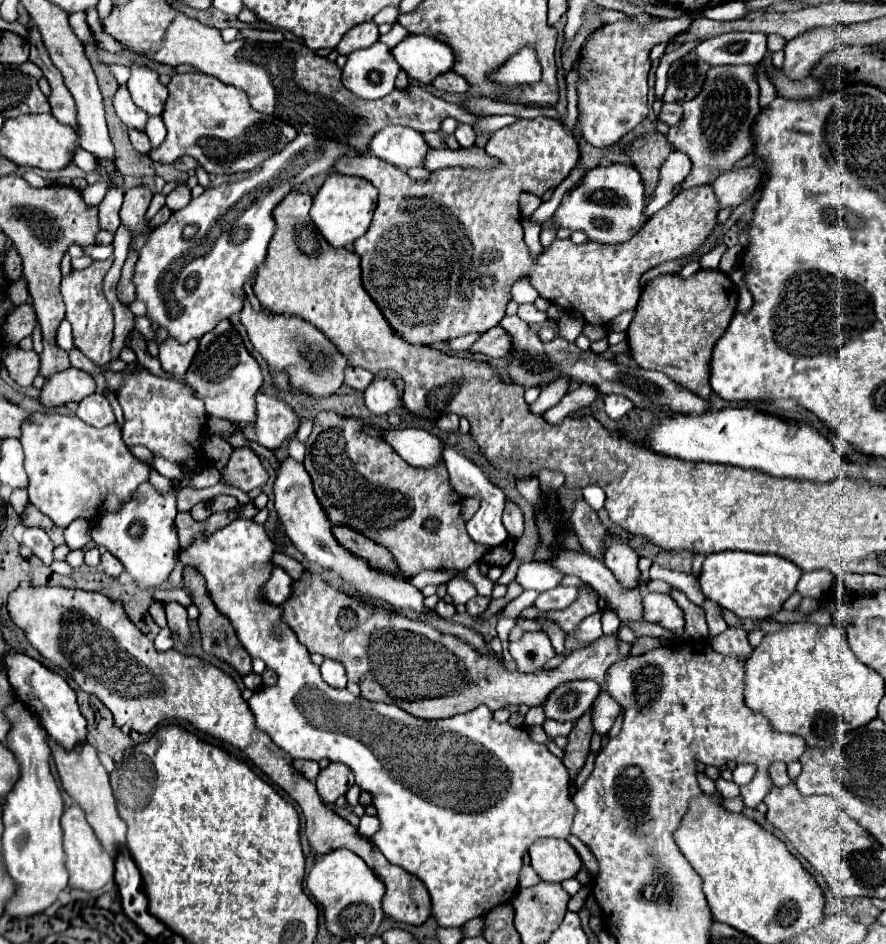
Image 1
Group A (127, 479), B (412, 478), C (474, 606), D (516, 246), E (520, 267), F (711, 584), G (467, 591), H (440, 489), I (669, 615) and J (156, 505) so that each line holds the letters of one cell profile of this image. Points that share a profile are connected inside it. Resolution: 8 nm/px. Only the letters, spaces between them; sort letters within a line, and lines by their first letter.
A
B H
C
D E
F
G
I
J

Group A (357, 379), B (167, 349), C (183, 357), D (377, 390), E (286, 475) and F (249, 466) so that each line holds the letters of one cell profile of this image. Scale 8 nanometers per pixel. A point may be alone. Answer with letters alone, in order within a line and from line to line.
A
B C
D
E
F

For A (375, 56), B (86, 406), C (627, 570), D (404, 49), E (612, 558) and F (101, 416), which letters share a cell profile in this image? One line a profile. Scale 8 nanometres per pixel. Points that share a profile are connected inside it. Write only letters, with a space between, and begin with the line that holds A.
A
B F
C E
D

